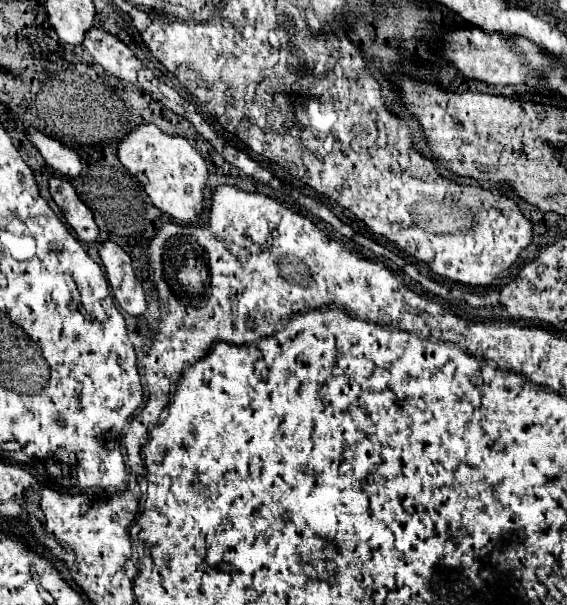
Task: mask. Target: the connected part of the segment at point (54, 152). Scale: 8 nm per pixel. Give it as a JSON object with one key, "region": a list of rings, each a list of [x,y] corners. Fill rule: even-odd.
{"region":[[[28,128],[28,138],[40,150],[40,154],[44,156],[44,160],[48,162],[48,166],[54,172],[58,172],[70,180],[76,180],[82,174],[82,160],[72,148],[64,146],[62,142],[58,142],[34,128]]]}

